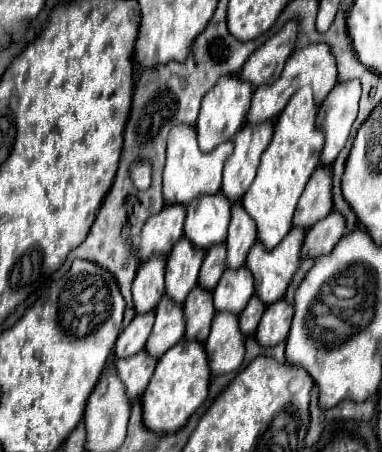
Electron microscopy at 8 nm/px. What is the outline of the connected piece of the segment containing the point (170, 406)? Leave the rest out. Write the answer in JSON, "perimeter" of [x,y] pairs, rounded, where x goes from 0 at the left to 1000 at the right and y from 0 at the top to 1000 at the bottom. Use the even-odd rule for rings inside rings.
{"perimeter":[[[469,754],[411,803],[411,816],[374,869],[374,936],[401,958],[458,958],[490,927],[531,896],[547,856],[547,808],[537,799],[537,772],[510,754]]]}

